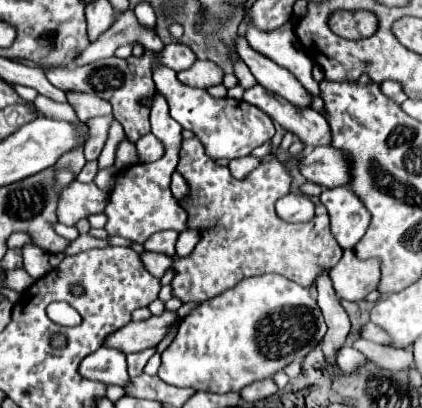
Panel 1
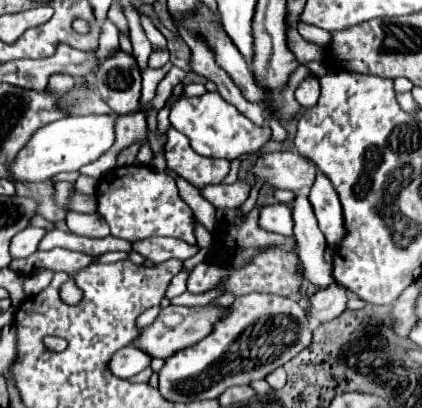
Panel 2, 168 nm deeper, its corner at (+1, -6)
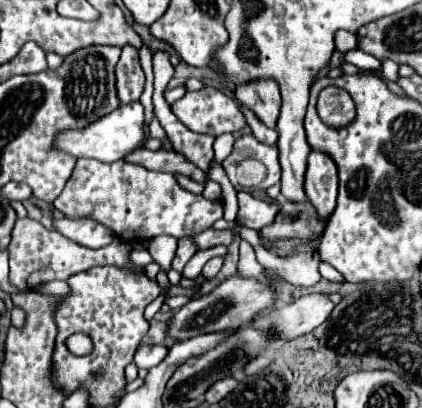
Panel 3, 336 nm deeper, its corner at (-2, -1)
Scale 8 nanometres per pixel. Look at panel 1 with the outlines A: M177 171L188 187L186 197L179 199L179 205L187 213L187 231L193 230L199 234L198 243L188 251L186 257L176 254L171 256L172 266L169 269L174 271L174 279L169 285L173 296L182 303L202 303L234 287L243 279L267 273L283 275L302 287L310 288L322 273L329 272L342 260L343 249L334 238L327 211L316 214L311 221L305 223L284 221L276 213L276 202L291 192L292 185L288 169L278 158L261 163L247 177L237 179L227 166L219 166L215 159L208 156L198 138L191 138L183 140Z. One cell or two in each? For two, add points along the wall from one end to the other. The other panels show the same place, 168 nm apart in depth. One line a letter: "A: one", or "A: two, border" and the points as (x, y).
A: one

